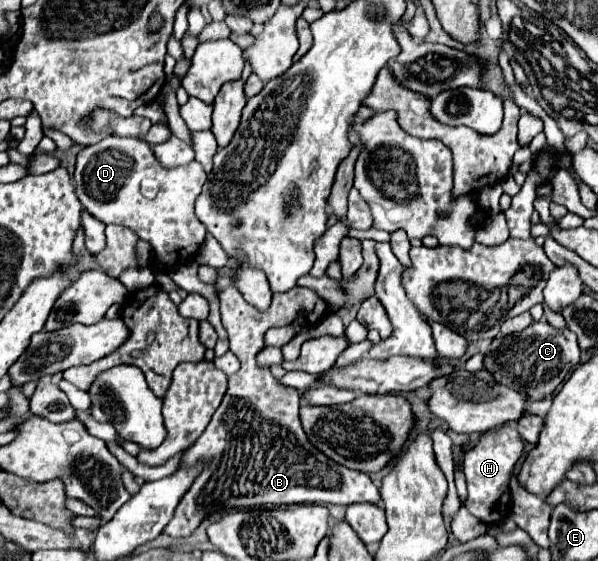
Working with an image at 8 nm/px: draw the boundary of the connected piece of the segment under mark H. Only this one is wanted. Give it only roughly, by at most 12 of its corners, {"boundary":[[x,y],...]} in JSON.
{"boundary":[[515,426],[465,454],[467,510],[499,524],[523,456]]}

